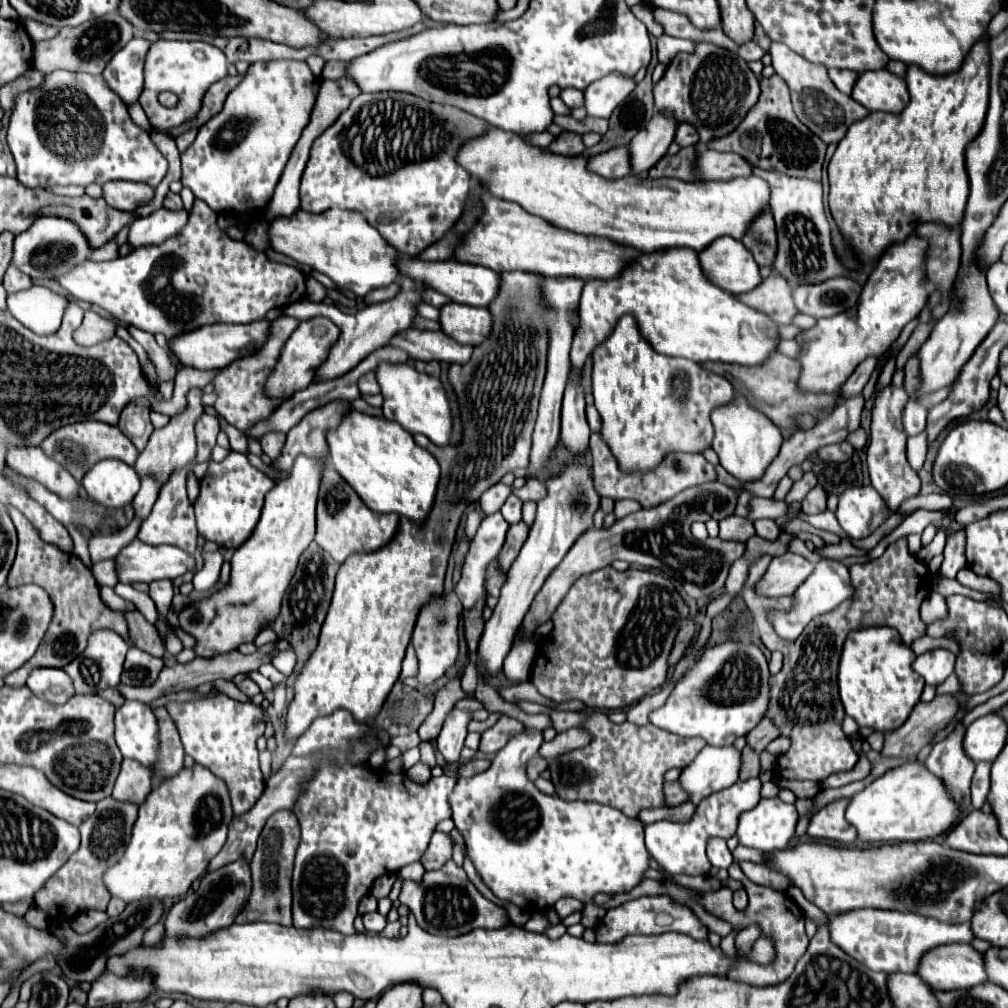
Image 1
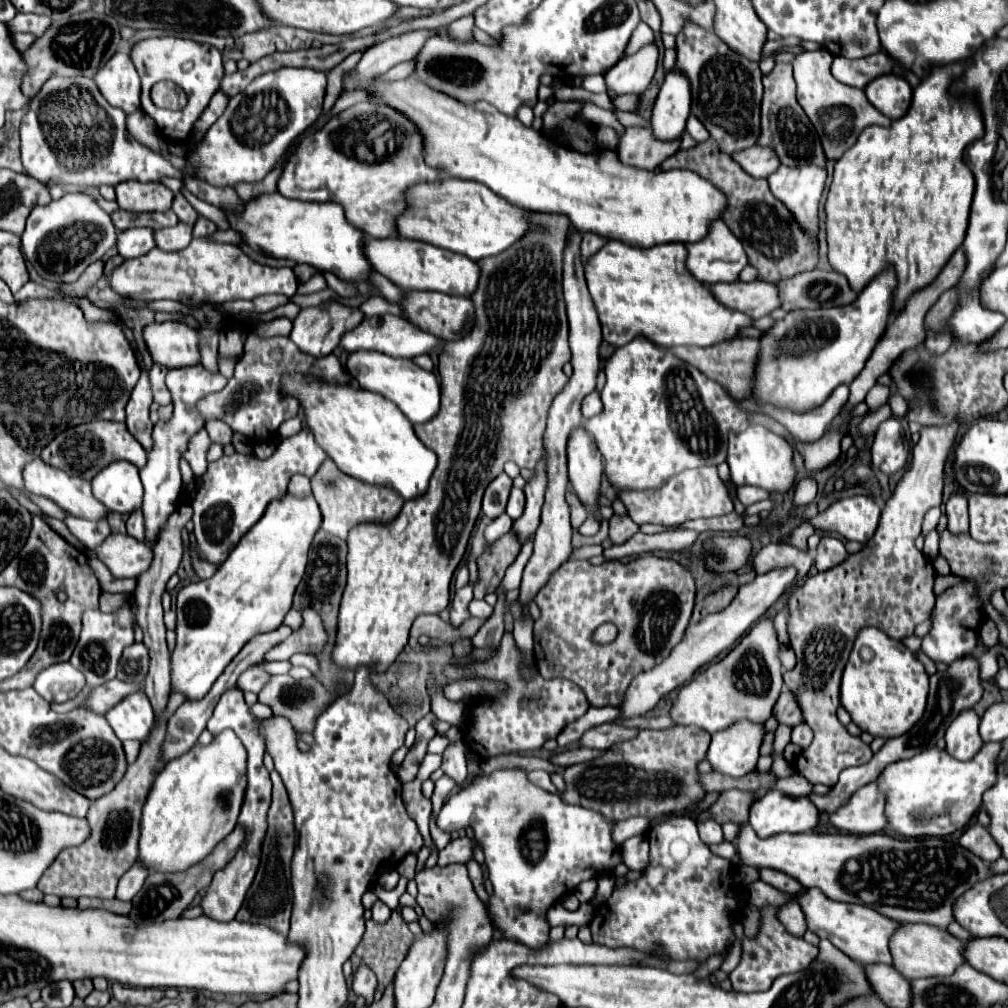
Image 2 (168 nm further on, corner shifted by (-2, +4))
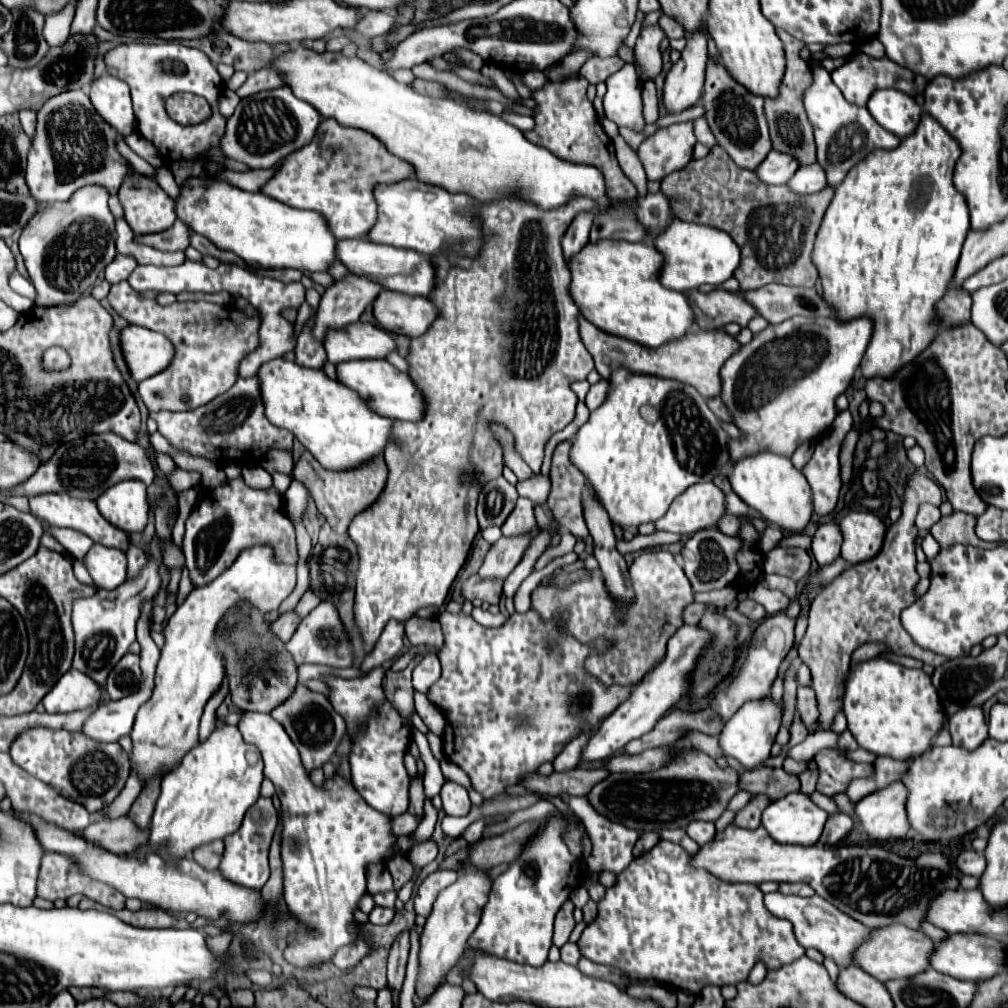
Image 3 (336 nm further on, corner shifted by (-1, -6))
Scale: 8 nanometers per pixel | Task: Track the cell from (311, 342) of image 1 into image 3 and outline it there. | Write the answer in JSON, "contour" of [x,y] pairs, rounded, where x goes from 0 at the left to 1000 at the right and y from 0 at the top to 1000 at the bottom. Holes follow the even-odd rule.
{"contour":[[[343,272],[339,278],[331,278],[318,294],[313,323],[310,327],[312,335],[321,337],[321,327],[355,319],[361,306],[377,292],[377,288],[379,284],[375,280],[353,272]]]}

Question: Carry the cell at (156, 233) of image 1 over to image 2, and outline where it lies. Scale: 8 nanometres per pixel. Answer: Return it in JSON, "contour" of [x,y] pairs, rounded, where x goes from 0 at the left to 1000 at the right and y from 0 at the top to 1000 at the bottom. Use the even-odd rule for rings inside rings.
{"contour":[[[128,226],[118,230],[116,246],[122,256],[134,256],[146,252],[148,248],[154,246],[152,226]]]}

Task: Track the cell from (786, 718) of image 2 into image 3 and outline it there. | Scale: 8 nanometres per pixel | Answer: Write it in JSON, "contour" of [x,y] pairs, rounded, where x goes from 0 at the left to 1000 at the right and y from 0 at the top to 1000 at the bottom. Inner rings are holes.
{"contour":[[[792,681],[792,698],[790,698],[792,706],[796,708],[796,714],[800,716],[800,720],[806,720],[812,714],[812,694],[808,688],[808,683],[804,681]]]}

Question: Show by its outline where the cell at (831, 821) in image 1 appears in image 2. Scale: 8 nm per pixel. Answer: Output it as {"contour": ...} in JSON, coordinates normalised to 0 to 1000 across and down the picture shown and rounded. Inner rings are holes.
{"contour":[[[868,776],[852,782],[836,800],[822,808],[822,815],[844,827],[868,827],[880,817],[876,810],[876,790],[872,790]]]}

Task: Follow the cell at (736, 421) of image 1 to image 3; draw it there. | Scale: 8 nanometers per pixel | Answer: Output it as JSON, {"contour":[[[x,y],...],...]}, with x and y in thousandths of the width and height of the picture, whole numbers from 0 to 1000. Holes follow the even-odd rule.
{"contour":[[[752,448],[736,454],[722,470],[728,488],[756,514],[782,528],[796,528],[806,514],[806,486],[794,466],[788,464],[784,454],[768,448]]]}

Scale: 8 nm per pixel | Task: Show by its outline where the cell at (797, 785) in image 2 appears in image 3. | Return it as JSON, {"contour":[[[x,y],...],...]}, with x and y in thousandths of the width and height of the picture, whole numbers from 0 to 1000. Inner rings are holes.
{"contour":[[[808,786],[808,788],[806,788],[806,794],[808,794],[815,804],[819,804],[821,808],[829,808],[829,806],[833,806],[833,804],[831,804],[831,800],[829,800],[829,796],[827,796],[825,792],[817,790],[817,788]]]}

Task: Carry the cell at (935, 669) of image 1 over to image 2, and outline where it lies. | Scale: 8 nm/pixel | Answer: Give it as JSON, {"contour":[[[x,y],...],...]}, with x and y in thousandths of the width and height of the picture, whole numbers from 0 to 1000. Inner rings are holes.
{"contour":[[[961,577],[961,579],[947,579],[945,583],[938,585],[934,591],[930,591],[930,599],[928,599],[926,609],[924,609],[926,623],[916,633],[916,639],[914,639],[916,649],[922,651],[928,659],[930,657],[943,659],[949,653],[953,653],[953,651],[957,651],[957,649],[967,645],[967,641],[969,641],[969,627],[967,627],[967,623],[961,623],[961,621],[973,621],[973,617],[977,615],[977,609],[975,609],[973,599],[965,591],[965,585],[967,585],[965,577]],[[955,617],[959,617],[959,623],[955,621]]]}

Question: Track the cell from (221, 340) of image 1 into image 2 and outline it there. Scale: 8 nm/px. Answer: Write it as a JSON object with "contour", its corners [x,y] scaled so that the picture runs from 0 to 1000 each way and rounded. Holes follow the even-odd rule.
{"contour":[[[184,319],[150,321],[142,327],[144,339],[154,359],[168,365],[182,365],[199,361],[199,335],[197,327]]]}

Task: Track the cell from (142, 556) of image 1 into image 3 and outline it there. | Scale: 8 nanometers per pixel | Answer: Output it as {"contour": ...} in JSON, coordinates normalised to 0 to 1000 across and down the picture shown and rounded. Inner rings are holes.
{"contour":[[[93,540],[81,558],[95,583],[113,585],[125,575],[125,550],[117,544]]]}

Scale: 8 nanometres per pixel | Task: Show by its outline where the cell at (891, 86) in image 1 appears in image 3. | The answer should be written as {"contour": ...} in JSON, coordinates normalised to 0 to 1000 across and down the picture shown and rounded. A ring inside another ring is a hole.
{"contour":[[[869,89],[861,99],[861,109],[875,127],[893,137],[907,133],[915,117],[915,107],[907,97],[891,89]]]}

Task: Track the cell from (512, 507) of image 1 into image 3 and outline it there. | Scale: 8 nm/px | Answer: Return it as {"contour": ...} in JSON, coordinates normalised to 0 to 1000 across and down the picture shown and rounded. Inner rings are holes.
{"contour":[[[514,494],[512,504],[504,512],[504,516],[498,520],[498,532],[518,532],[526,530],[526,526],[532,522],[530,514],[530,498],[524,494]]]}

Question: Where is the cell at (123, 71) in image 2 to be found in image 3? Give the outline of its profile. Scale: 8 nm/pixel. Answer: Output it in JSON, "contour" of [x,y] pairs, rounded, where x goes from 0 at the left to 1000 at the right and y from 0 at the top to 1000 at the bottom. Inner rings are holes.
{"contour":[[[105,73],[91,81],[89,85],[89,101],[93,109],[119,133],[127,135],[135,131],[133,111],[131,111],[131,99],[129,89],[123,81],[117,77]]]}

